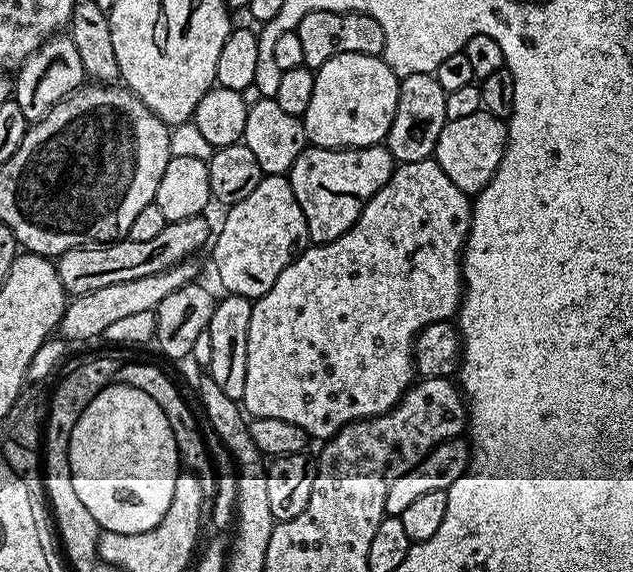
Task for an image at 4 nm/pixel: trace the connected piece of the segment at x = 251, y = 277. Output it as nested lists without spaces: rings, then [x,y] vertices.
[[[285,175],[263,176],[257,187],[226,213],[211,245],[217,279],[228,294],[256,301],[275,285],[279,273],[308,246],[306,218]]]

